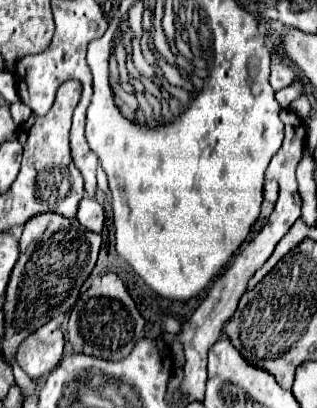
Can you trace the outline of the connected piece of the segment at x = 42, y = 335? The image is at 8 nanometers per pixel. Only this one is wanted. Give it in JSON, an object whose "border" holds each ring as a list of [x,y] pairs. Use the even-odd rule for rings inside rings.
{"border":[[[50,320],[20,344],[16,362],[30,378],[38,380],[56,368],[62,358],[62,350],[64,332],[56,320]]]}

